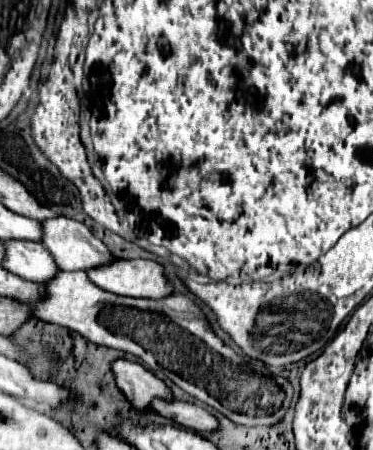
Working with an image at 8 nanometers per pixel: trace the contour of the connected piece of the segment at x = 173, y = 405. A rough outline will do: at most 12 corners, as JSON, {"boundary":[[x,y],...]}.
{"boundary":[[155,400],[153,408],[199,434],[219,430],[219,420],[189,402]]}

